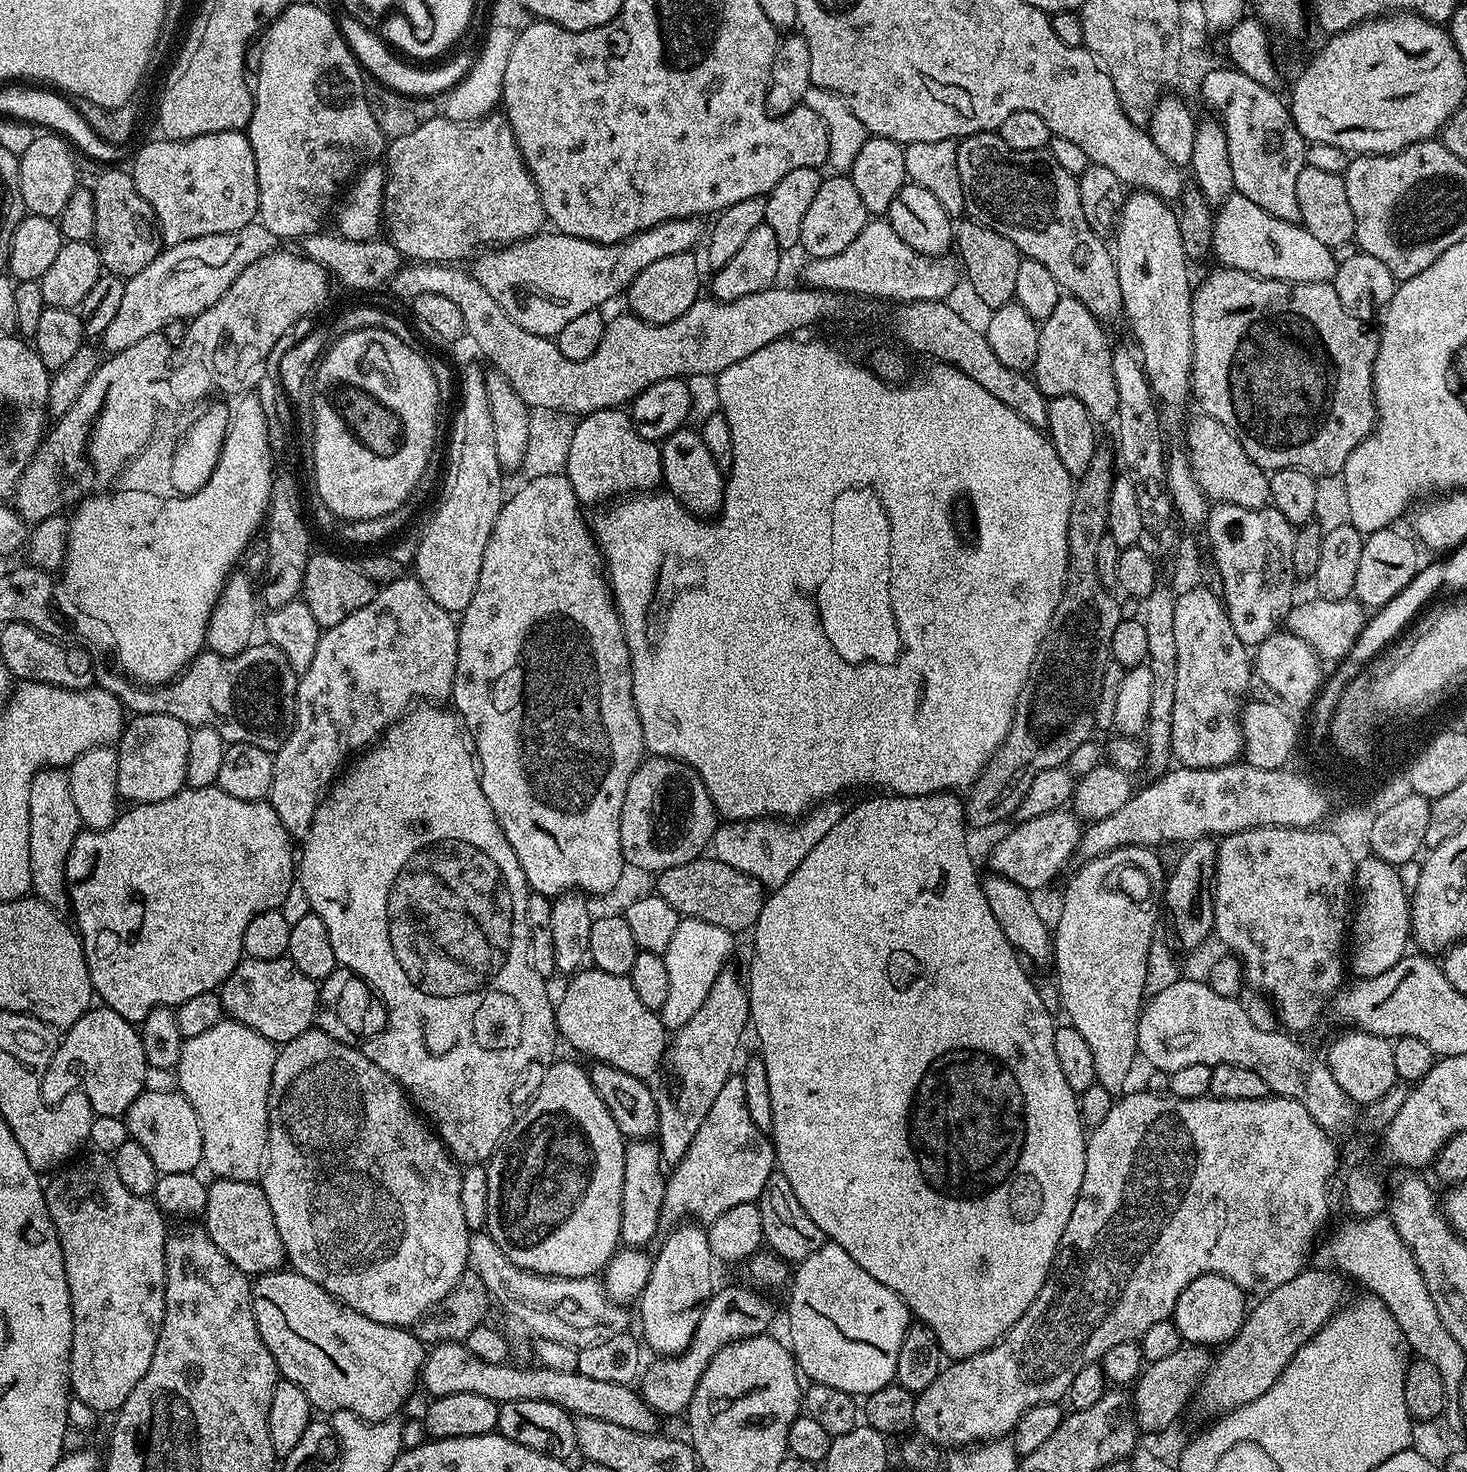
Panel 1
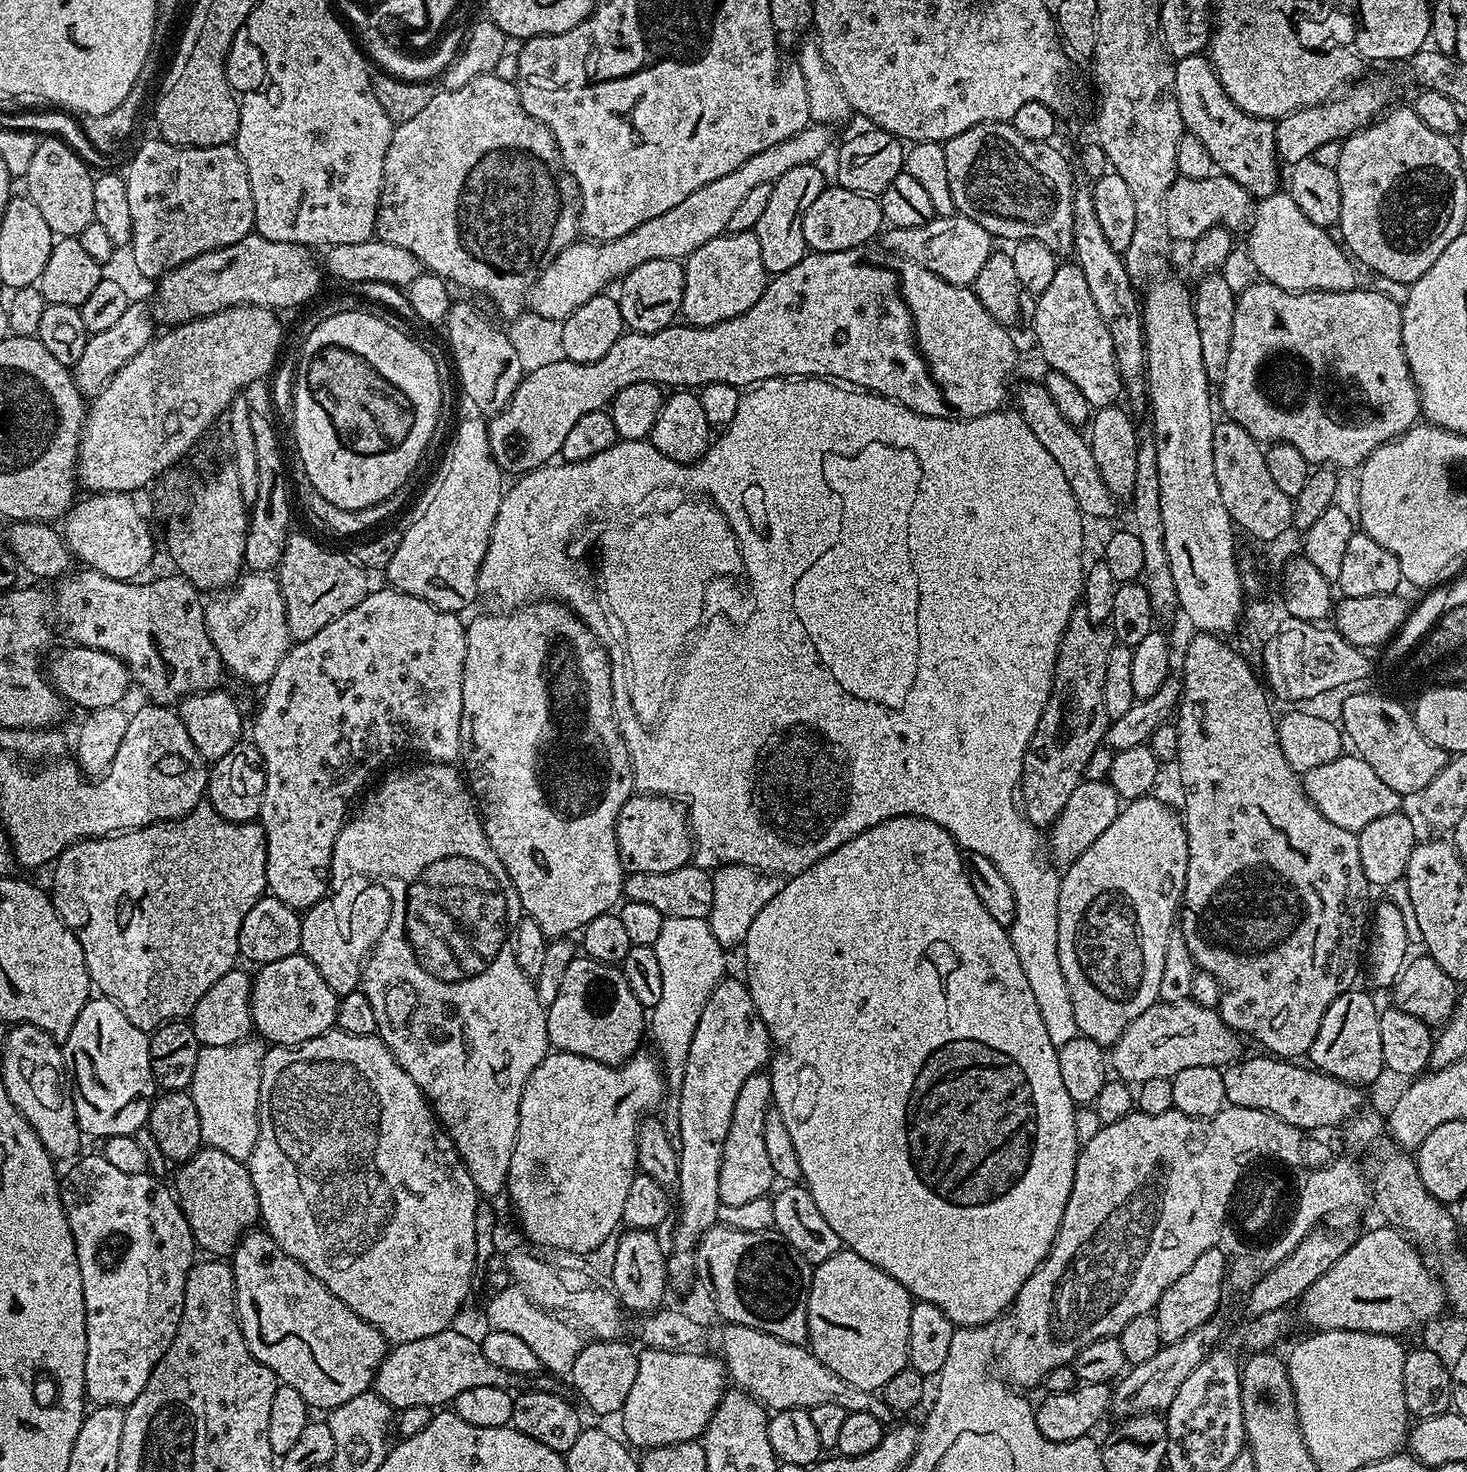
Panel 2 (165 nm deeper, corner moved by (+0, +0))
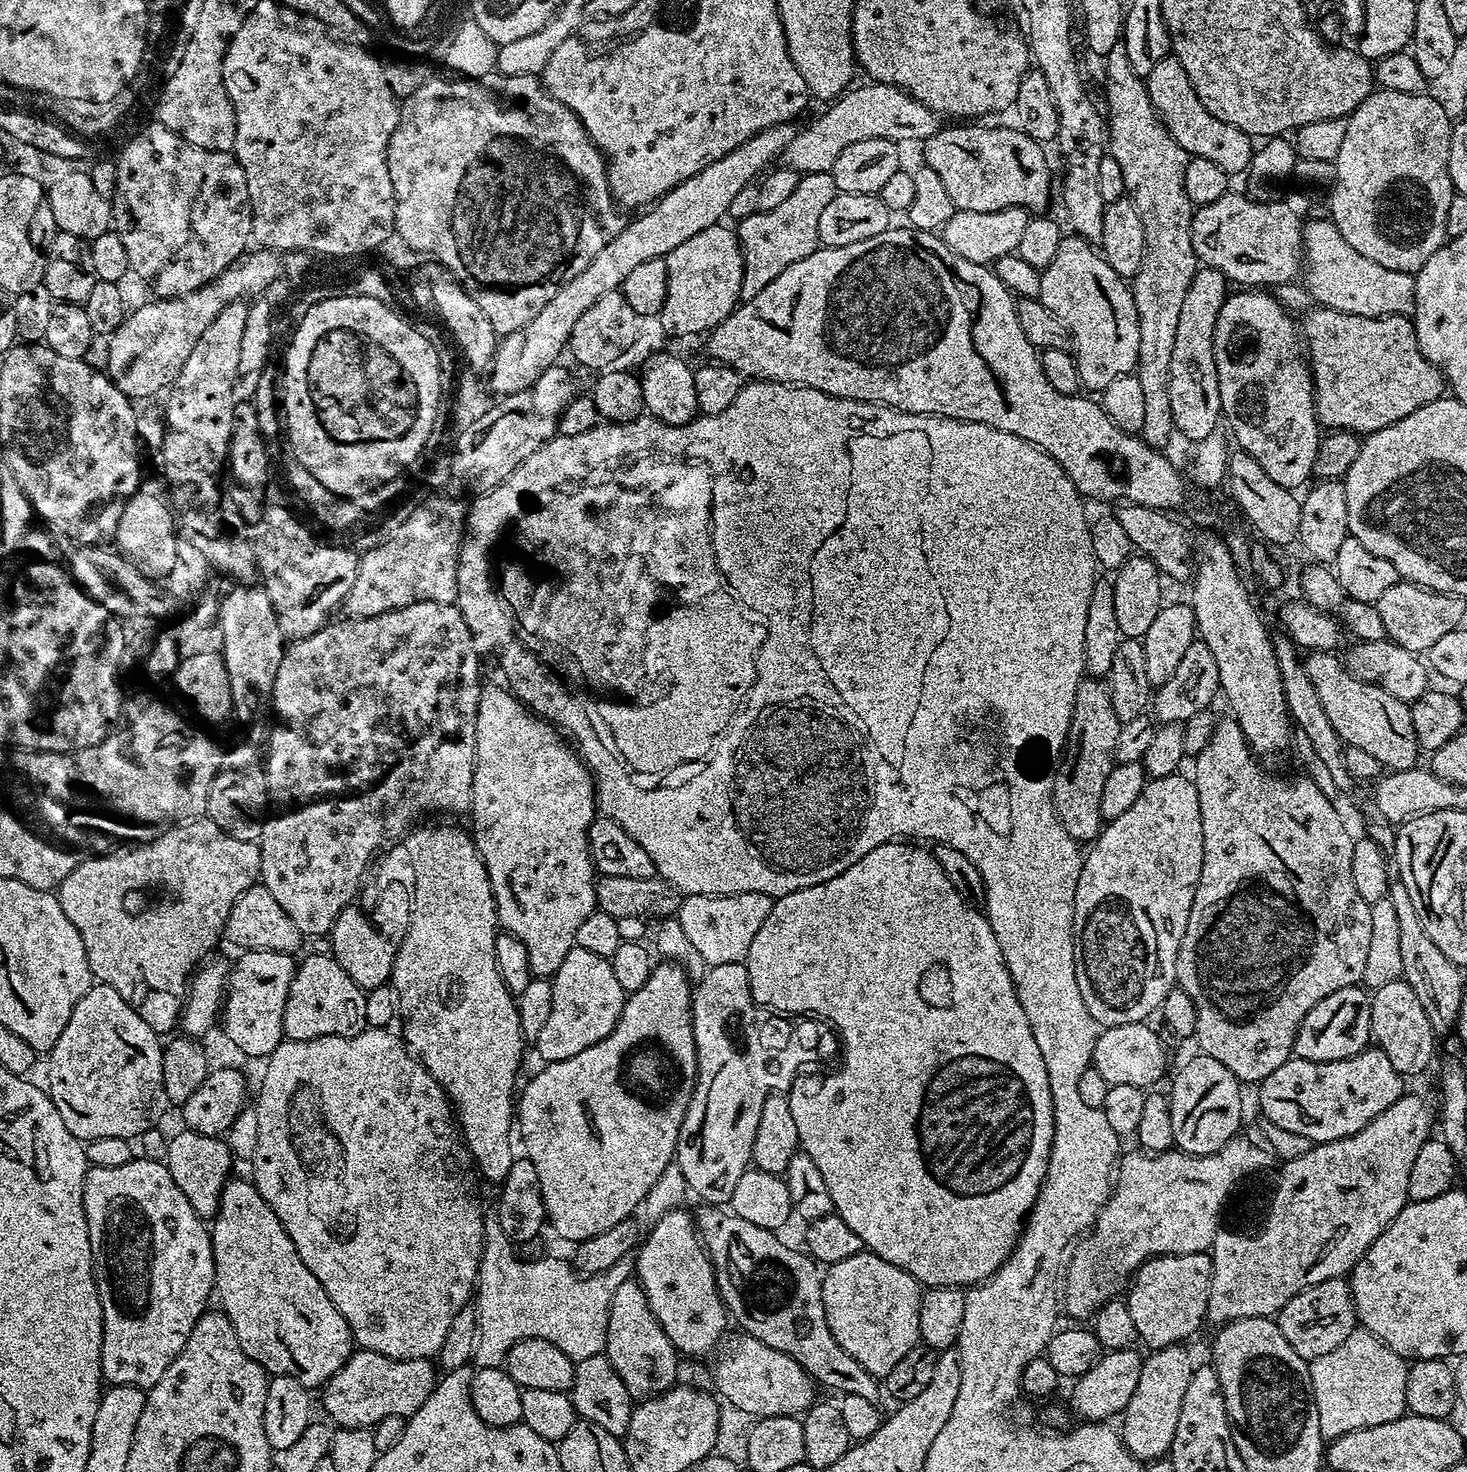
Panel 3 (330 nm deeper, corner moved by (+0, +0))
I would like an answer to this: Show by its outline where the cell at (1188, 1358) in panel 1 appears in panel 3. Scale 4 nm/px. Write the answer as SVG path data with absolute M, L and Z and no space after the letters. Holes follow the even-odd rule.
M1337 1278L1323 1280L1321 1284L1310 1286L1298 1294L1294 1294L1294 1298L1290 1298L1290 1302L1286 1302L1286 1306L1282 1306L1275 1321L1282 1330L1282 1338L1286 1338L1286 1342L1290 1342L1290 1346L1294 1346L1294 1351L1303 1360L1311 1362L1322 1358L1322 1354L1330 1354L1330 1350L1338 1350L1338 1346L1342 1346L1342 1342L1346 1342L1346 1338L1350 1338L1350 1334L1355 1332L1358 1327L1356 1307L1352 1301L1351 1283L1347 1279Z

